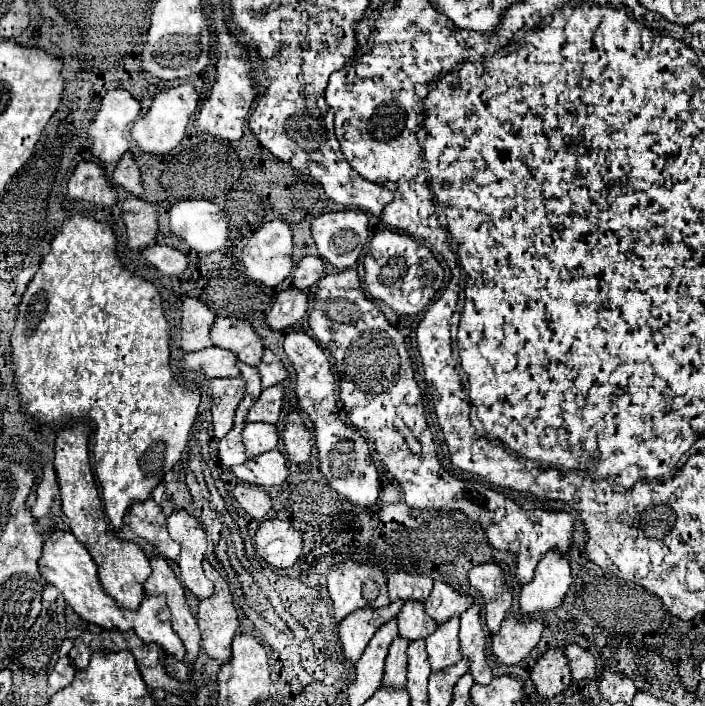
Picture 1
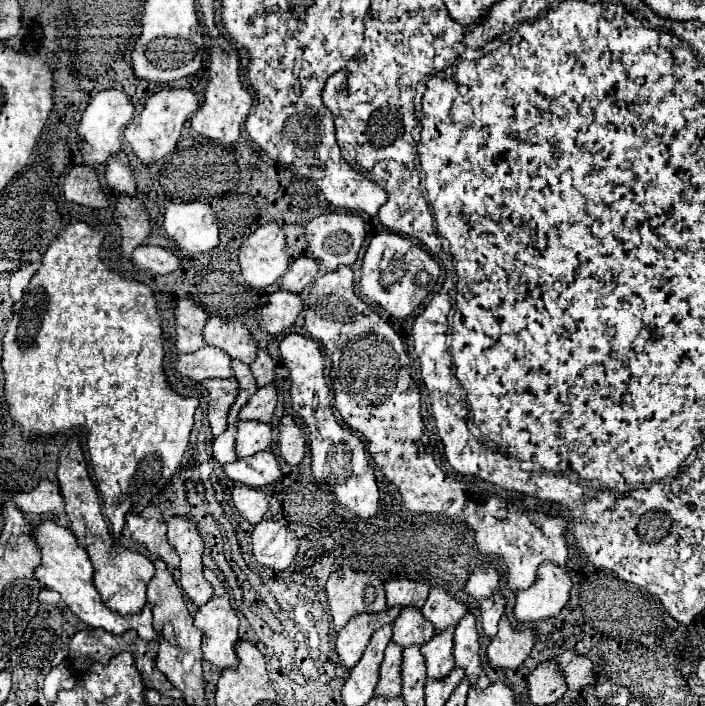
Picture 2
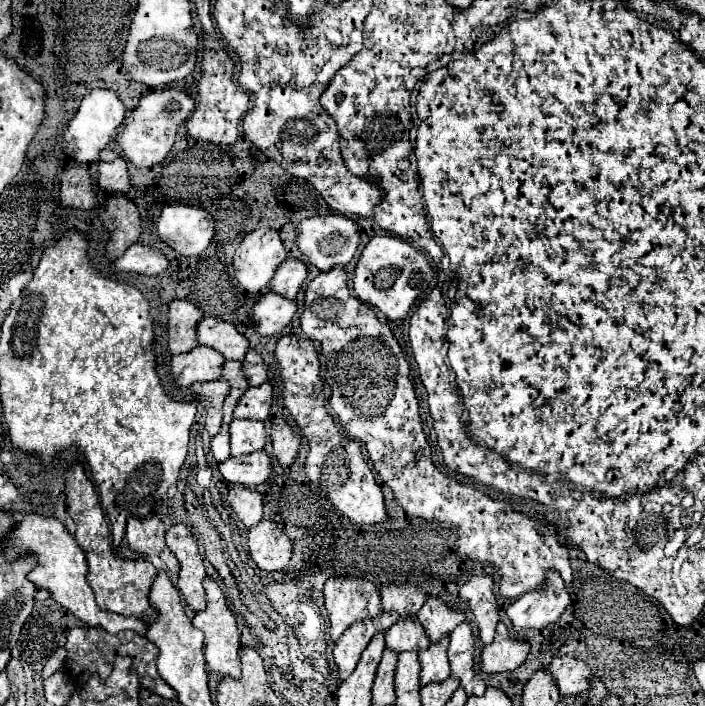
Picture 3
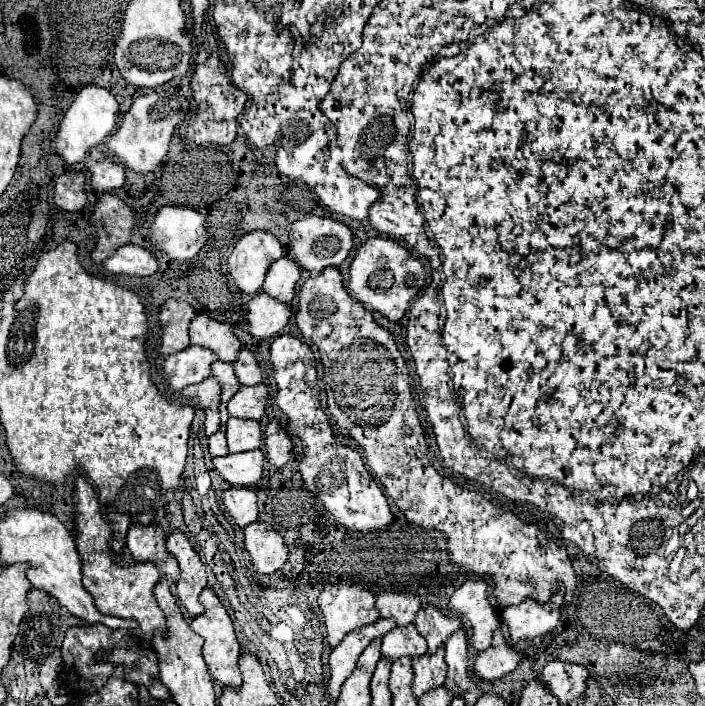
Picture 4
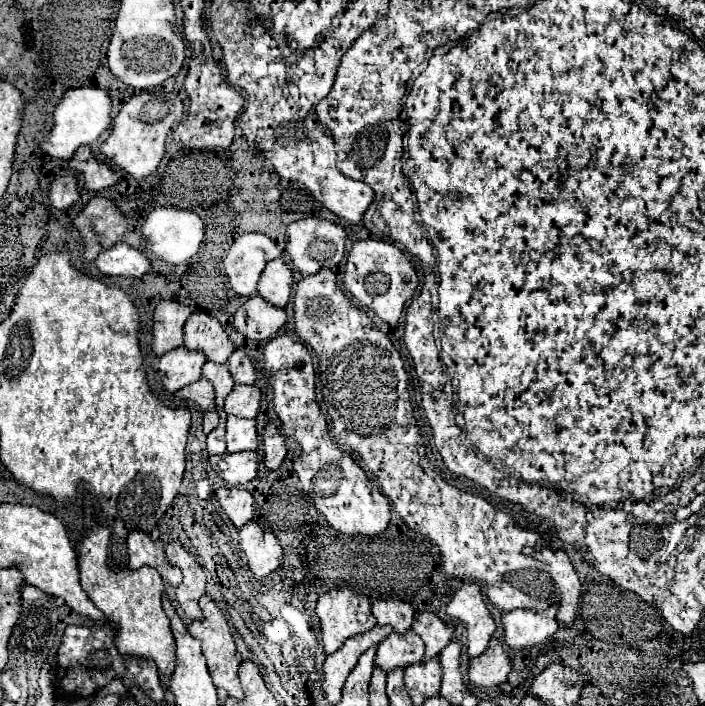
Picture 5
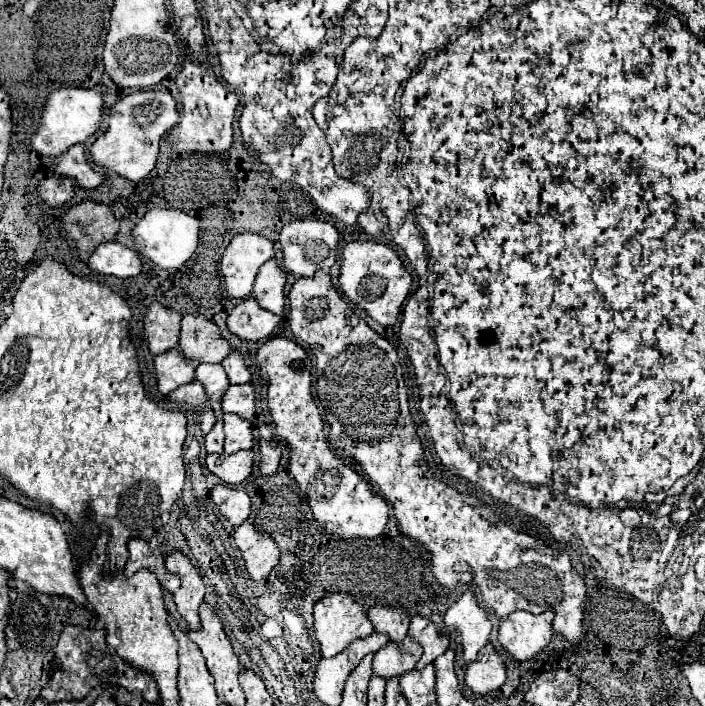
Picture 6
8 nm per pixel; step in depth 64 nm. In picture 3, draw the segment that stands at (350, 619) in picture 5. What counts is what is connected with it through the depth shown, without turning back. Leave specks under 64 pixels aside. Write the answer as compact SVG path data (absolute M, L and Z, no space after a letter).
M332 576L324 584L324 606L330 616L332 640L356 620L374 618L382 612L380 608L380 588L370 580L362 580L358 598L358 578L354 576Z

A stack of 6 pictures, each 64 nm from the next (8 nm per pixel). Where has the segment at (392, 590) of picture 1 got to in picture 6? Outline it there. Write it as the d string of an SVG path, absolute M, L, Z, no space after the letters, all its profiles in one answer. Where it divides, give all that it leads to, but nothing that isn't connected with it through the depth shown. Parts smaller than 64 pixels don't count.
M372 606L368 610L368 618L374 624L376 632L388 634L392 642L402 642L404 636L408 634L408 624L410 624L410 614L402 606Z

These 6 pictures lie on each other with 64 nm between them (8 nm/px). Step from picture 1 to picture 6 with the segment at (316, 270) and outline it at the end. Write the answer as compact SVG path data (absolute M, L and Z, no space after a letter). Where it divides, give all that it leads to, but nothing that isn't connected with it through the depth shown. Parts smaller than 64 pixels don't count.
M274 258L268 260L256 276L256 284L252 292L254 300L258 300L260 306L266 310L274 314L282 314L284 300L286 300L286 294L284 294L286 280L288 280L288 274L278 266L278 262Z

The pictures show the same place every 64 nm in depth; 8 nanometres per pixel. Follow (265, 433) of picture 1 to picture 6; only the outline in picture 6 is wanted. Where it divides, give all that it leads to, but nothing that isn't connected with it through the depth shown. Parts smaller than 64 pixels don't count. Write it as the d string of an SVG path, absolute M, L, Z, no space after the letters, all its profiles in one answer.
M226 414L224 416L224 432L226 432L224 452L234 454L240 450L252 450L254 448L252 430L254 430L254 426L248 420L244 420L236 414Z

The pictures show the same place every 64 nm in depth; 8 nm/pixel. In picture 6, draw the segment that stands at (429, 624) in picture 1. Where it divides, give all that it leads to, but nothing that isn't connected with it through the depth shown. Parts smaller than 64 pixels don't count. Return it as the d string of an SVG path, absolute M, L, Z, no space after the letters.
M406 636L404 642L400 642L400 644L388 642L384 648L380 648L380 652L374 654L372 670L374 670L374 674L378 674L386 680L392 676L402 676L404 672L414 670L420 656L422 656L420 644L416 644L416 640Z

